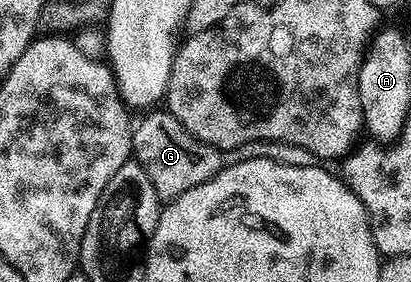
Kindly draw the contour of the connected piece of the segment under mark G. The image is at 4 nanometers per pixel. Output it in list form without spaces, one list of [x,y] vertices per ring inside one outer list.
[[[160,111],[148,112],[143,122],[134,126],[131,135],[131,152],[134,160],[149,175],[149,183],[157,191],[160,202],[172,201],[177,195],[185,195],[193,187],[213,179],[224,168],[223,154],[215,146],[189,135],[173,114]]]

